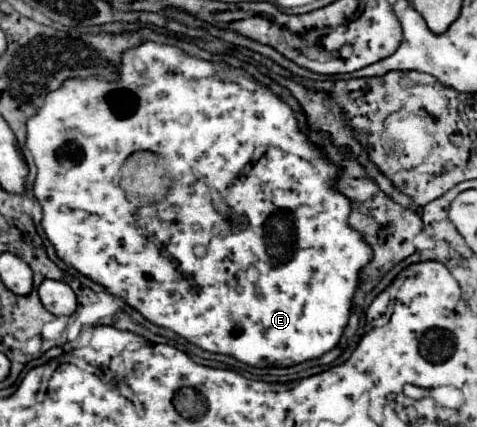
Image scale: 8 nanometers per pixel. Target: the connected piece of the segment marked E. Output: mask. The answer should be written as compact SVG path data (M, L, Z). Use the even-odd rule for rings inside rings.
M148 40L132 50L124 50L122 64L120 64L120 76L114 82L108 82L100 76L64 80L60 88L46 94L44 104L36 110L32 118L28 118L26 130L28 130L26 148L32 152L36 168L38 168L32 190L34 190L36 200L42 206L44 234L54 244L58 258L74 266L86 278L102 284L106 290L110 290L110 294L120 296L128 306L138 310L148 322L170 328L172 332L186 338L190 344L200 346L202 350L216 352L216 354L228 354L256 368L268 368L268 366L286 368L286 366L294 366L306 360L314 360L330 352L340 342L344 328L348 326L352 298L358 288L360 270L372 260L372 248L364 242L364 236L358 230L352 230L352 226L348 224L348 216L352 212L350 200L336 188L340 168L324 156L322 148L314 146L306 138L306 134L300 132L296 112L278 94L274 94L270 88L254 80L246 70L232 68L226 62L200 60L172 44L158 44L158 42ZM136 150L150 150L150 152L160 154L166 162L170 162L170 168L174 172L174 188L170 190L168 198L164 202L140 208L138 220L132 216L136 208L128 202L126 194L122 192L120 176L118 176L122 162ZM212 188L216 188L218 196L222 196L222 202L218 204L224 204L224 206L216 206ZM196 244L202 244L208 248L206 256L202 258L194 256Z

